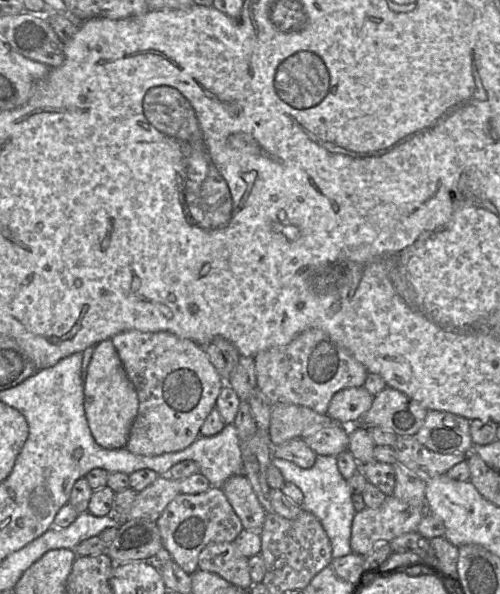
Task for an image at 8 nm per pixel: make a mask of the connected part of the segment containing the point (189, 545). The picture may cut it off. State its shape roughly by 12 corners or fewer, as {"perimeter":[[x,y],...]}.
{"perimeter":[[221,489],[178,494],[156,521],[188,574],[242,523]]}

